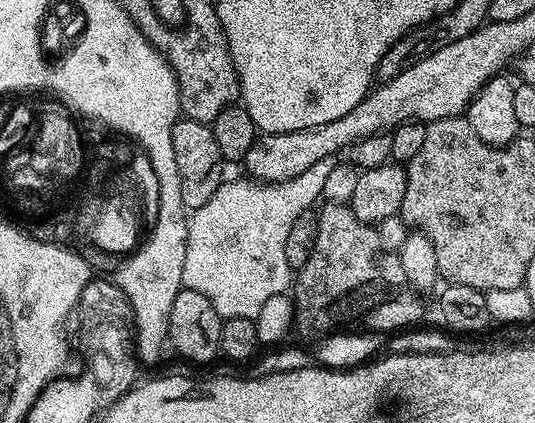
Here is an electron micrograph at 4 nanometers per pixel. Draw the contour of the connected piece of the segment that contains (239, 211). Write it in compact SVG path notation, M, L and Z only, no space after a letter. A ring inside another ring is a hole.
M333 159L315 161L307 173L299 173L299 177L291 177L282 183L263 183L252 177L233 179L222 182L215 193L211 193L211 201L198 211L192 212L189 219L187 245L183 249L182 284L195 293L203 293L215 305L222 320L235 317L247 317L256 320L259 309L271 301L271 297L286 294L291 287L291 270L286 260L287 235L291 225L304 210L312 208L316 199L323 196L323 185L331 174Z

